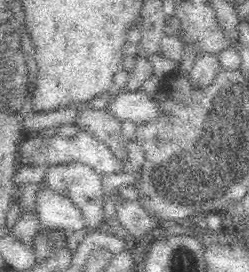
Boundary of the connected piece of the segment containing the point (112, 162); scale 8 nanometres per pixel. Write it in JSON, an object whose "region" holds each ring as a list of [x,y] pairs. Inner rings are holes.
{"region":[[[78,129],[75,135],[69,138],[62,137],[57,134],[52,136],[39,136],[37,134],[29,134],[23,139],[19,151],[20,158],[17,159],[18,165],[34,164],[44,165],[46,168],[51,163],[61,163],[61,161],[81,161],[90,165],[98,174],[105,175],[108,173],[121,173],[124,171],[125,161],[119,157],[103,140],[97,139],[92,133]]]}

